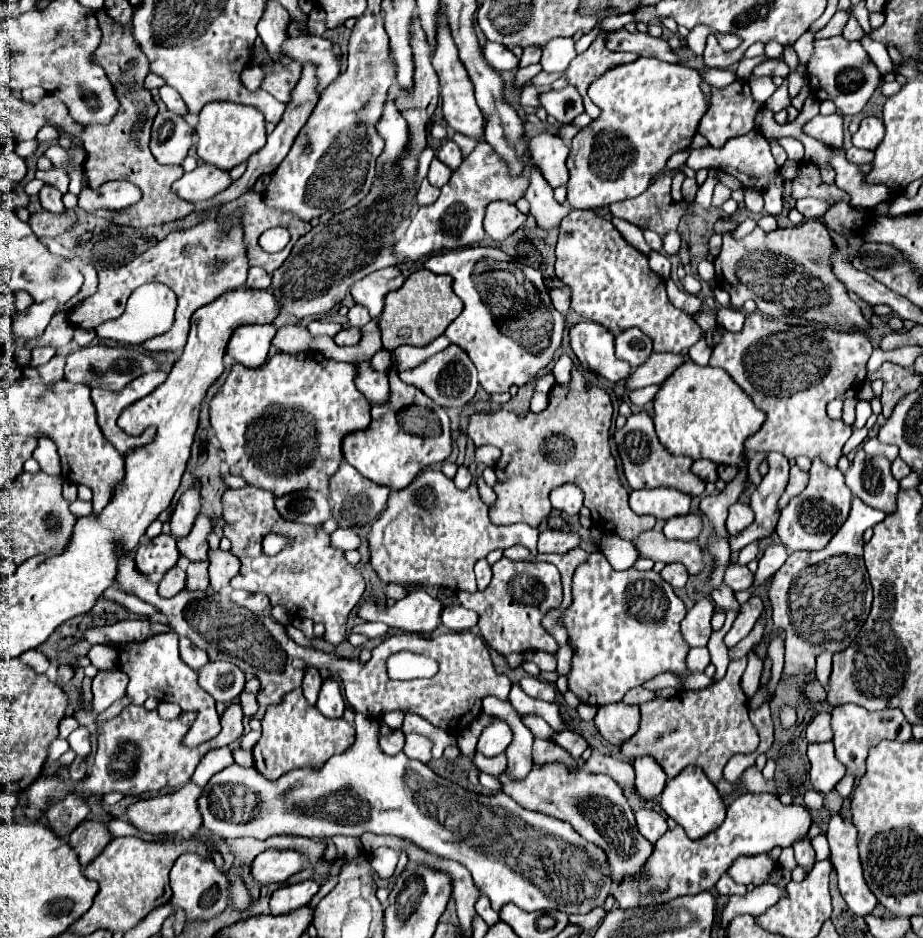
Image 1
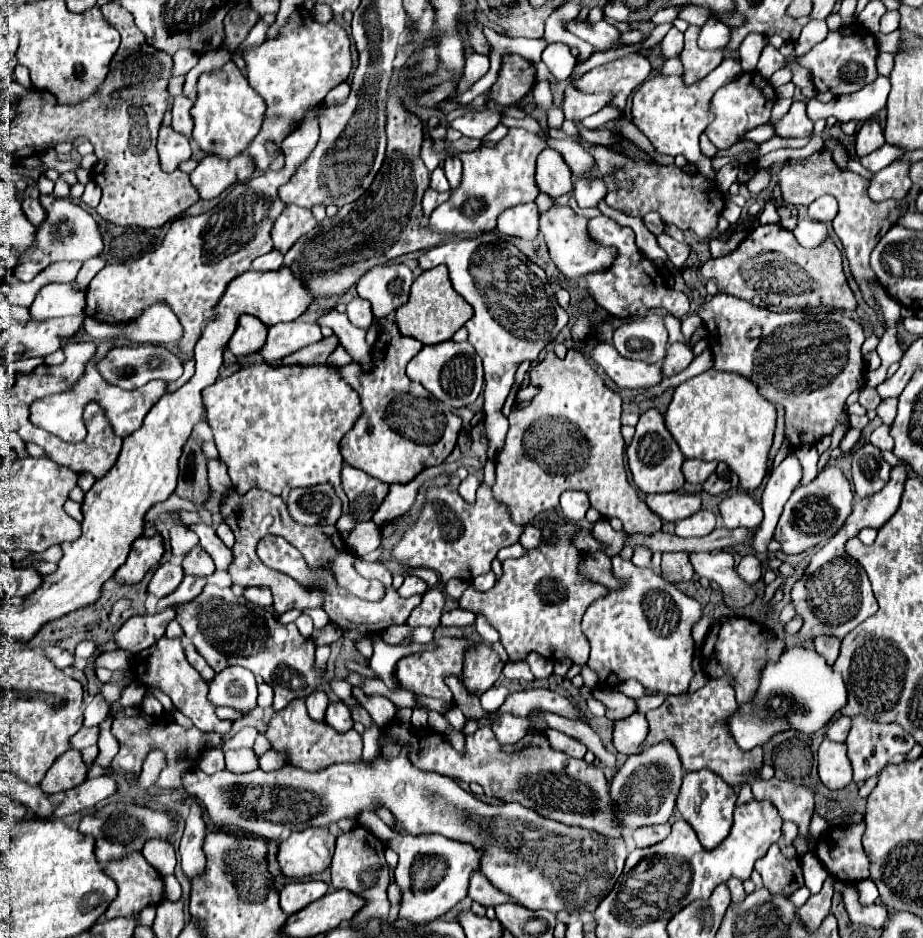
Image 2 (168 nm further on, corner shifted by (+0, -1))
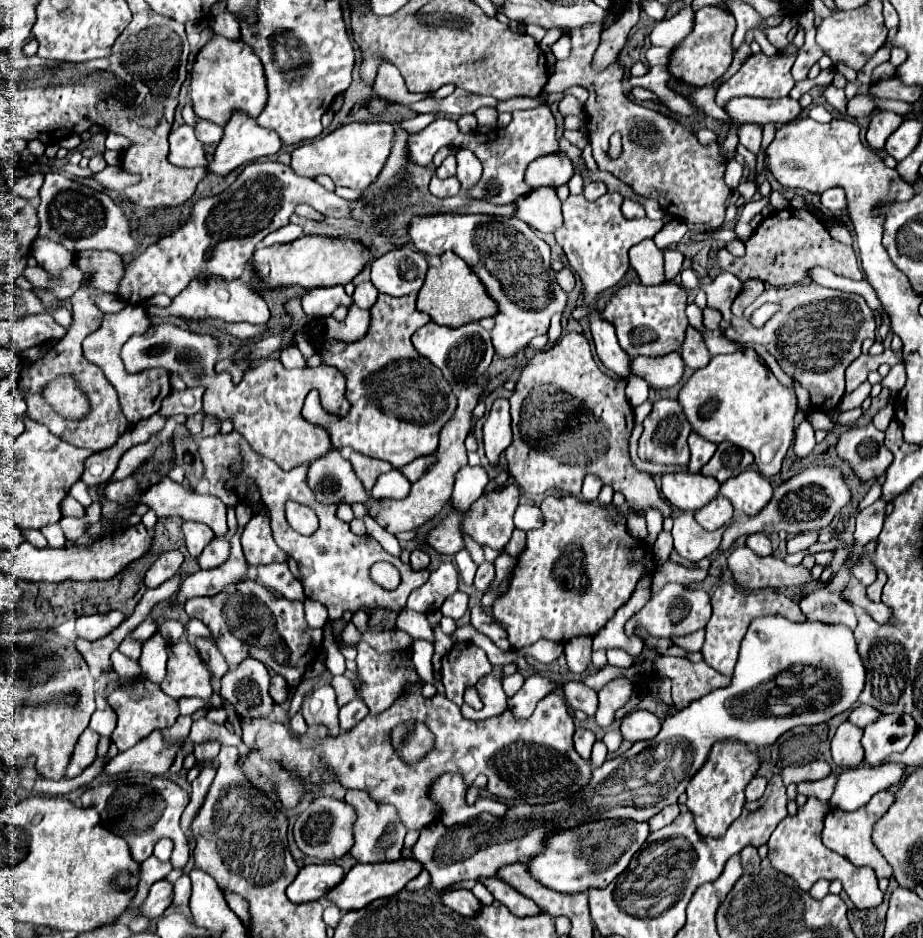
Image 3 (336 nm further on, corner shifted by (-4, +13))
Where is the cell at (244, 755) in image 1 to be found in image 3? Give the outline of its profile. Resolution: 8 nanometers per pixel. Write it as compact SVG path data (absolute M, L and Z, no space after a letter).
M200 717L198 721L194 721L192 731L190 731L190 741L194 745L204 743L205 741L218 740L222 745L236 745L236 747L244 747L242 739L236 733L230 733L226 729L225 724L219 724L209 721L206 717Z

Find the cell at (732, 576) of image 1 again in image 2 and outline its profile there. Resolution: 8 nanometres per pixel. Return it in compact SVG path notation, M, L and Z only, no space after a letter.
M746 555L746 557L742 557L742 561L738 563L736 573L738 573L738 577L740 577L742 581L746 581L746 583L750 583L750 585L756 585L756 583L760 581L760 577L762 577L762 563L760 563L760 559L754 557L754 555Z

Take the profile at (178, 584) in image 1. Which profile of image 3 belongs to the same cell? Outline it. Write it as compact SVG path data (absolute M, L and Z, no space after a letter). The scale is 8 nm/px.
M166 551L166 553L162 553L162 555L152 563L152 567L146 571L146 575L144 575L144 585L146 585L148 589L152 589L152 587L162 585L164 581L172 579L172 577L178 573L182 561L184 561L184 555L182 555L180 551Z

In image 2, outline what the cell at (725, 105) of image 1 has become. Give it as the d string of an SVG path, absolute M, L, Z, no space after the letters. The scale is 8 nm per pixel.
M742 73L740 79L726 83L714 93L712 107L714 107L716 119L706 127L708 139L716 145L716 149L732 147L750 129L770 121L770 111L772 111L774 101L776 101L776 93L766 79L762 79L758 73Z

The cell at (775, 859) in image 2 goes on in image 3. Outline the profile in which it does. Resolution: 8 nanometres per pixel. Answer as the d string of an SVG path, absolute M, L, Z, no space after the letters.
M808 797L808 801L802 807L798 807L798 813L782 819L780 825L776 827L776 831L772 833L772 837L768 841L768 849L770 849L768 859L774 869L794 877L794 881L798 881L800 889L804 889L804 891L808 891L818 879L828 879L828 881L838 879L858 909L872 909L872 907L880 905L882 897L884 897L884 893L878 889L878 879L876 879L874 871L870 867L854 867L848 859L840 857L838 853L828 849L820 839L820 833L824 827L824 817L826 817L828 809L830 809L828 801Z

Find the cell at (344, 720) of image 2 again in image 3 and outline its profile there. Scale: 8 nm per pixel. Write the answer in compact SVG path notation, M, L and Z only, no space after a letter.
M360 697L352 699L348 705L344 705L340 709L340 727L342 727L342 731L354 729L366 715L368 715L368 707L364 705L364 701L360 701Z

